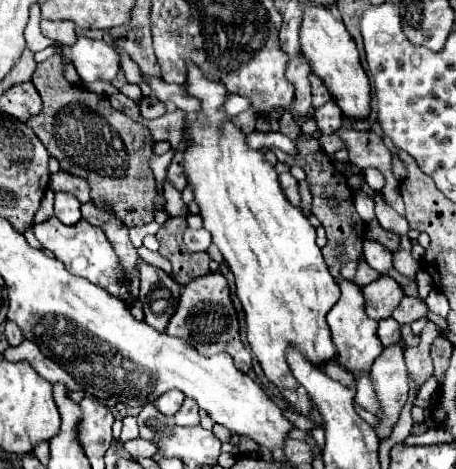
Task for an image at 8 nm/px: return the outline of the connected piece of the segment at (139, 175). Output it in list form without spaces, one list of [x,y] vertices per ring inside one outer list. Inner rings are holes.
[[[59,55],[49,57],[47,61],[39,63],[31,81],[43,99],[43,109],[39,115],[27,119],[27,127],[31,127],[35,131],[35,135],[41,139],[45,149],[61,163],[61,169],[71,171],[73,175],[83,175],[83,179],[87,179],[91,185],[91,199],[99,205],[103,205],[103,203],[111,205],[115,215],[127,227],[139,227],[139,225],[151,223],[155,211],[163,209],[165,197],[157,189],[157,181],[149,167],[149,159],[153,155],[153,151],[151,151],[153,139],[151,139],[149,129],[135,123],[121,111],[113,109],[107,95],[97,95],[97,93],[87,91],[85,87],[75,87],[75,85],[67,83],[65,67],[63,67],[63,61]]]

